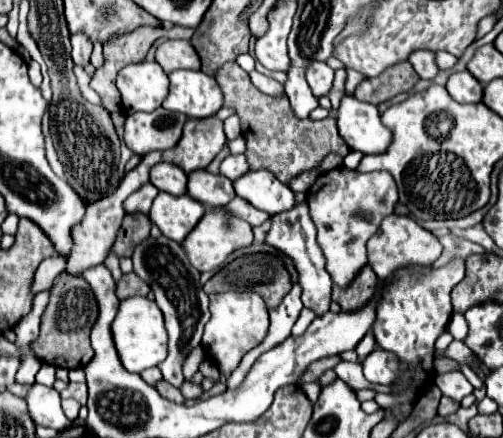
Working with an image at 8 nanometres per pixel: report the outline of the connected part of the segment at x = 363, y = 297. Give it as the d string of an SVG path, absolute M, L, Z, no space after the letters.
M366 265L360 271L358 279L354 279L354 283L346 291L338 291L338 287L334 287L332 299L342 307L342 311L358 311L372 299L376 287L378 287L378 277L370 269L370 265Z

